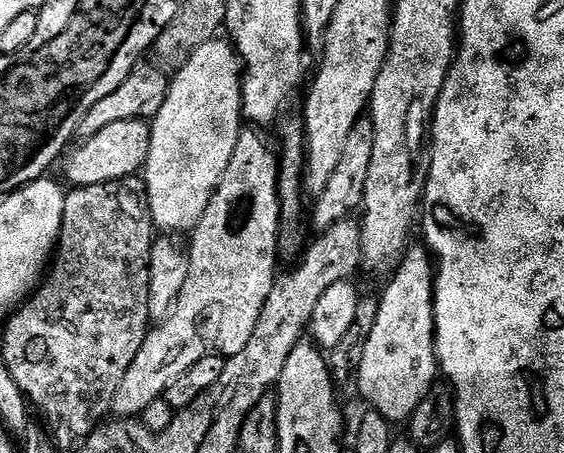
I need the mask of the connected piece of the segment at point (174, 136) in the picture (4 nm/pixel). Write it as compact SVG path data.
M225 38L209 40L199 46L199 50L191 54L189 61L172 73L167 98L159 114L151 120L151 146L143 169L145 188L149 191L149 209L153 215L154 229L158 233L189 234L203 218L219 182L223 182L223 174L227 174L231 154L235 154L235 142L239 142L239 134L243 131L242 83L241 57L237 55L232 43Z

